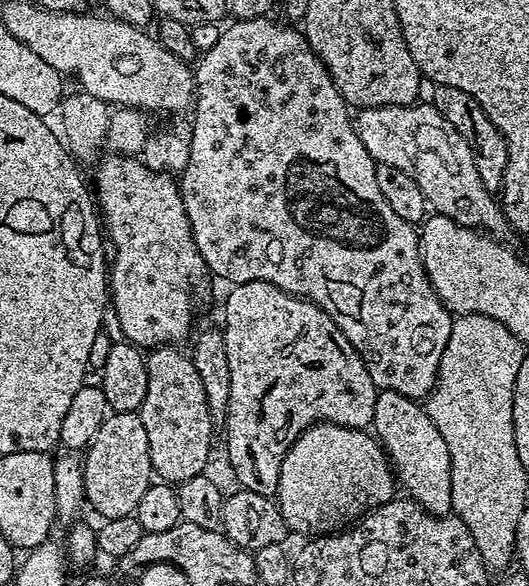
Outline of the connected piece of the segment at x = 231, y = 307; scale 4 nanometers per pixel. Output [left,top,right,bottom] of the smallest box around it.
[222,281,378,498]

